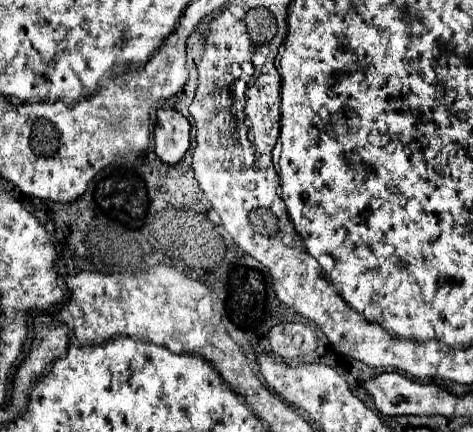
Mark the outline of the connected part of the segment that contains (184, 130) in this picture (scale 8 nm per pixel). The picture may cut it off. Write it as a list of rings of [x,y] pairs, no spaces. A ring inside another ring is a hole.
[[[159,110],[155,126],[155,154],[175,166],[191,146],[191,124],[177,110]]]

